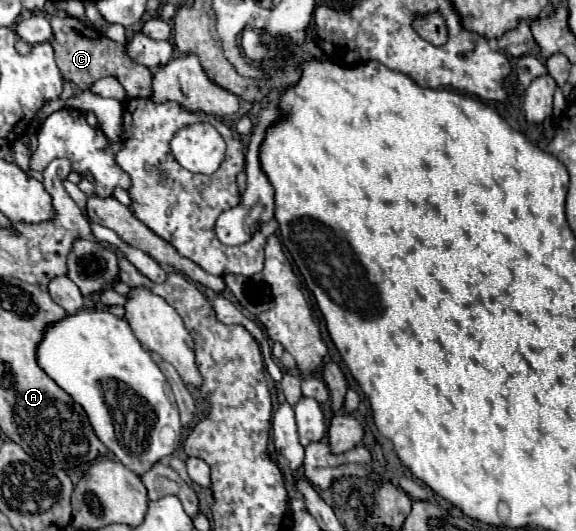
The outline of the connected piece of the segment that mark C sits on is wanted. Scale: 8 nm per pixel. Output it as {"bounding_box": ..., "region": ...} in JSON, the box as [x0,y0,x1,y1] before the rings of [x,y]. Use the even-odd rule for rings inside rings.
{"bounding_box":[50,16,152,98],"region":[[[70,16],[52,18],[52,30],[54,30],[54,38],[52,38],[50,44],[54,48],[56,64],[62,72],[62,76],[64,76],[64,82],[72,82],[76,86],[76,90],[84,90],[84,86],[90,88],[100,78],[114,76],[124,86],[128,98],[148,98],[152,94],[152,88],[150,88],[152,74],[150,74],[150,70],[146,66],[140,66],[140,64],[132,62],[126,56],[126,52],[122,50],[122,44],[98,34],[96,30],[86,26],[82,20],[70,18]],[[80,30],[84,30],[84,32],[90,30],[90,36],[82,34]]]}

